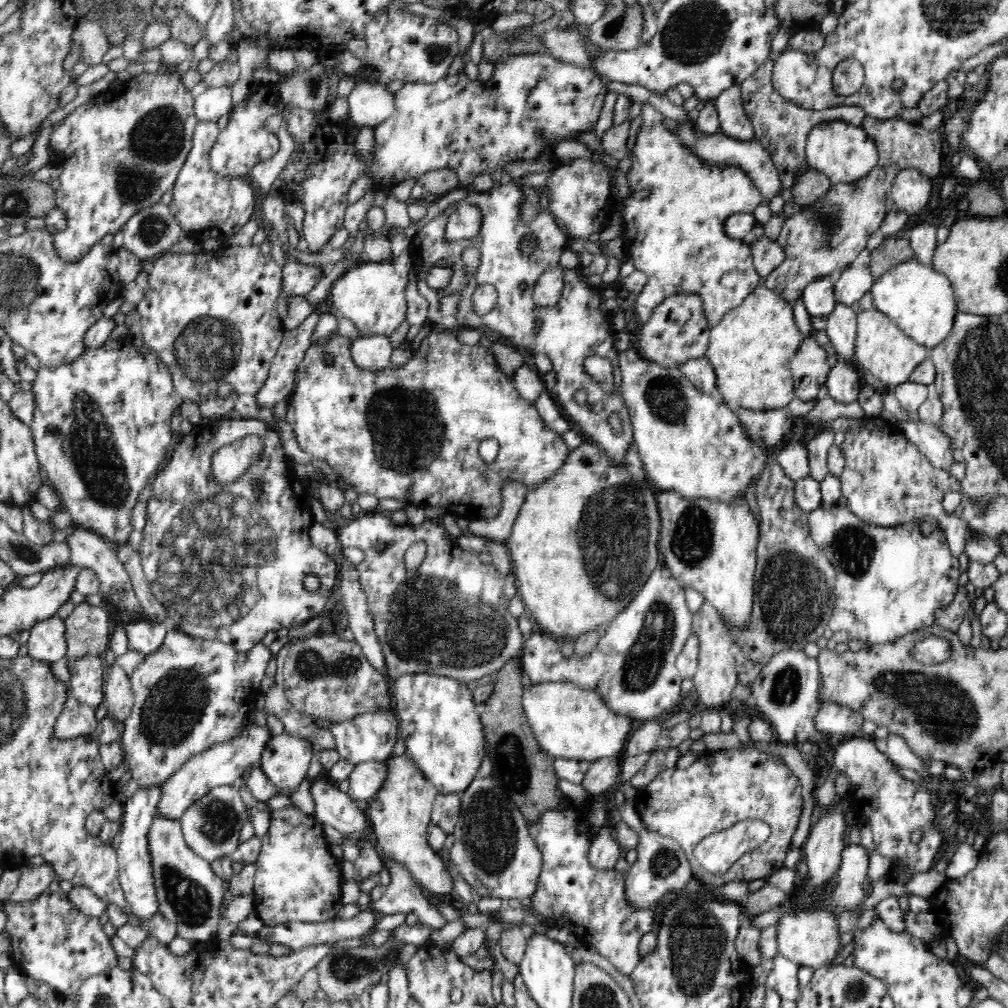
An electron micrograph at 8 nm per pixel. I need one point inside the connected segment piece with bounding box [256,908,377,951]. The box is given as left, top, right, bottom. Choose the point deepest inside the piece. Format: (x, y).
(297, 935)

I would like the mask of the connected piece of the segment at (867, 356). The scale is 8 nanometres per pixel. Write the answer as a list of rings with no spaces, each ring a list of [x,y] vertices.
[[[876,308],[857,313],[857,334],[855,341],[856,362],[870,370],[878,380],[887,386],[898,386],[908,380],[911,372],[928,357],[927,346],[912,341],[898,325]]]

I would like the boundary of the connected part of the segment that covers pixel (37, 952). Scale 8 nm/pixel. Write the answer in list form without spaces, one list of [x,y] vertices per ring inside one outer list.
[[[60,890],[28,902],[9,902],[4,906],[4,914],[14,963],[24,968],[30,979],[47,983],[63,998],[72,996],[84,980],[106,975],[118,966],[108,930],[100,925],[98,918],[80,914]]]

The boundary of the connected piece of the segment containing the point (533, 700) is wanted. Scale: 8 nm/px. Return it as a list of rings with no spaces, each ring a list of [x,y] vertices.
[[[544,682],[523,689],[521,707],[526,723],[541,750],[551,758],[592,763],[605,757],[621,757],[626,740],[637,723],[628,716],[613,715],[602,699],[570,683]]]

